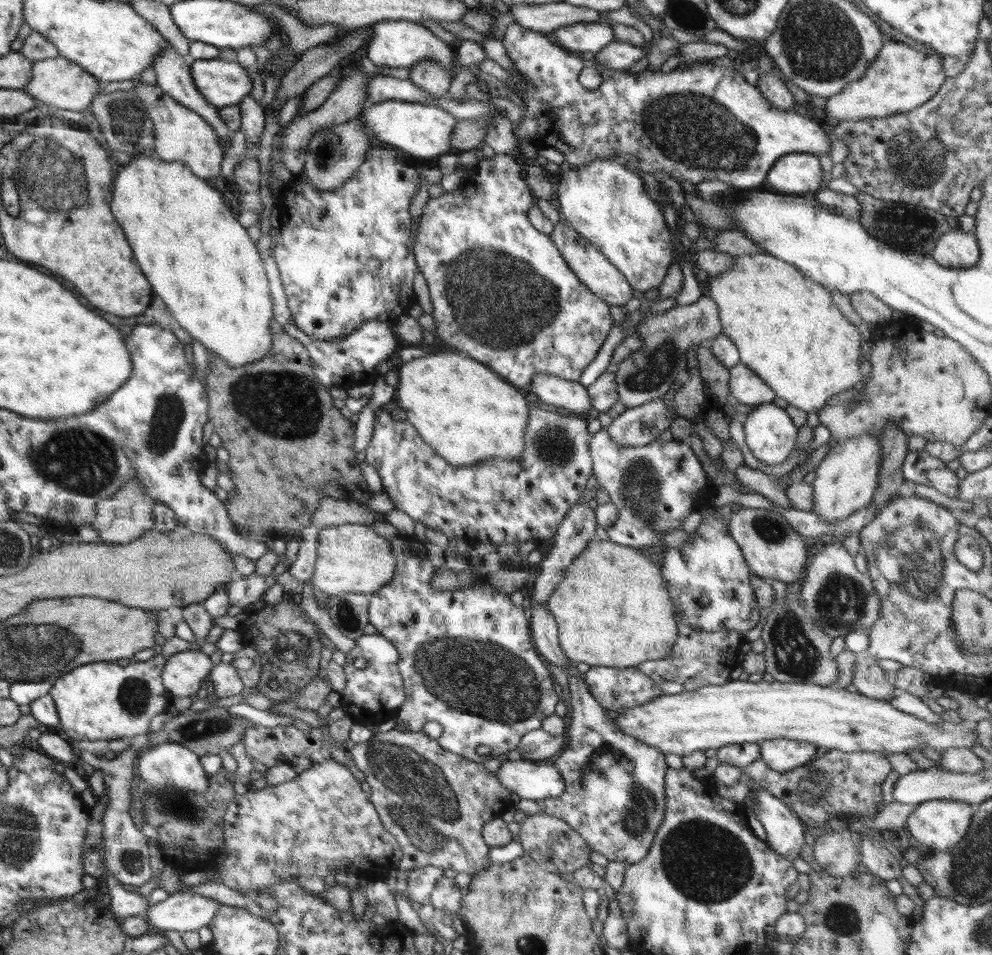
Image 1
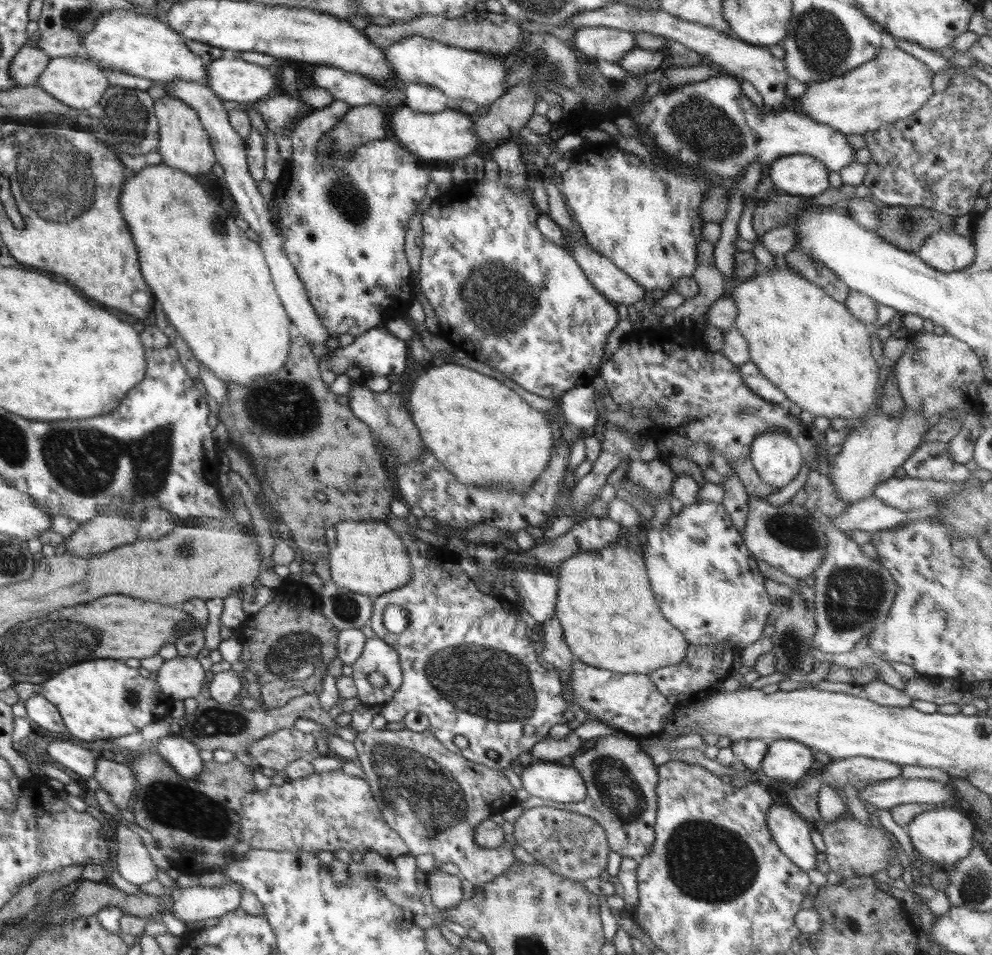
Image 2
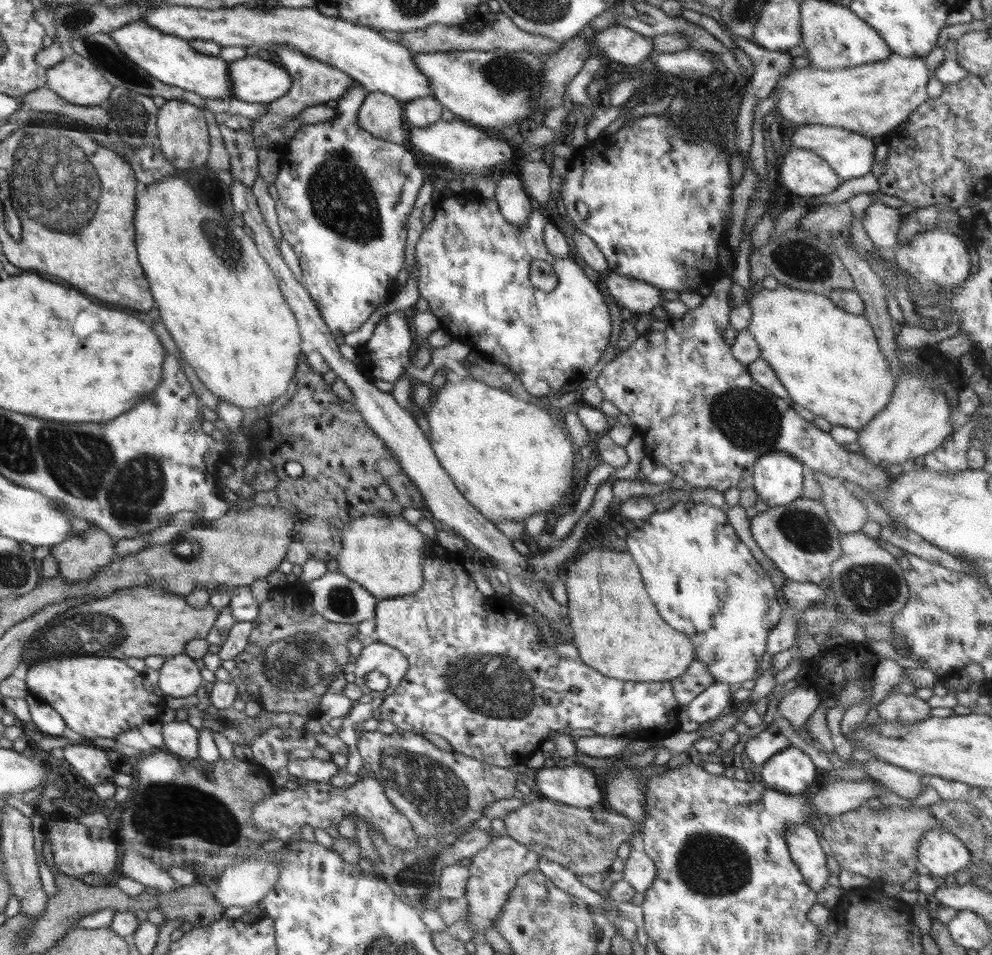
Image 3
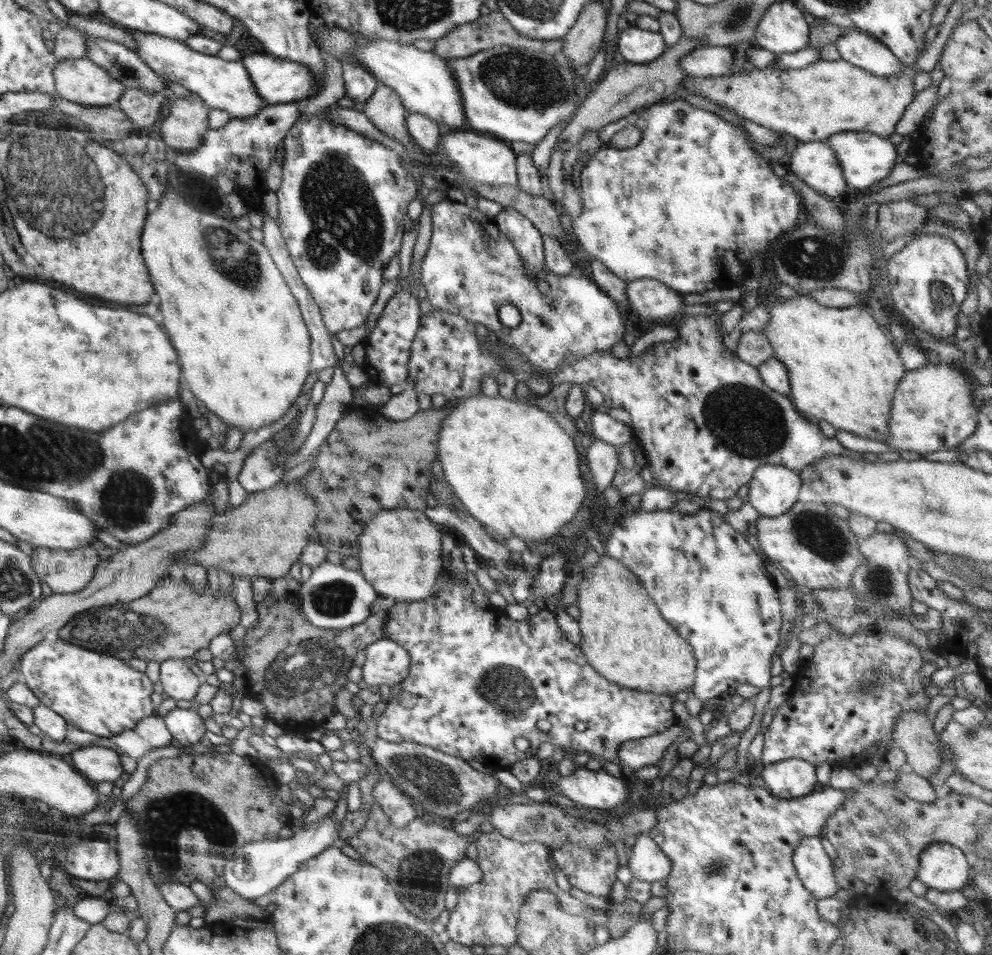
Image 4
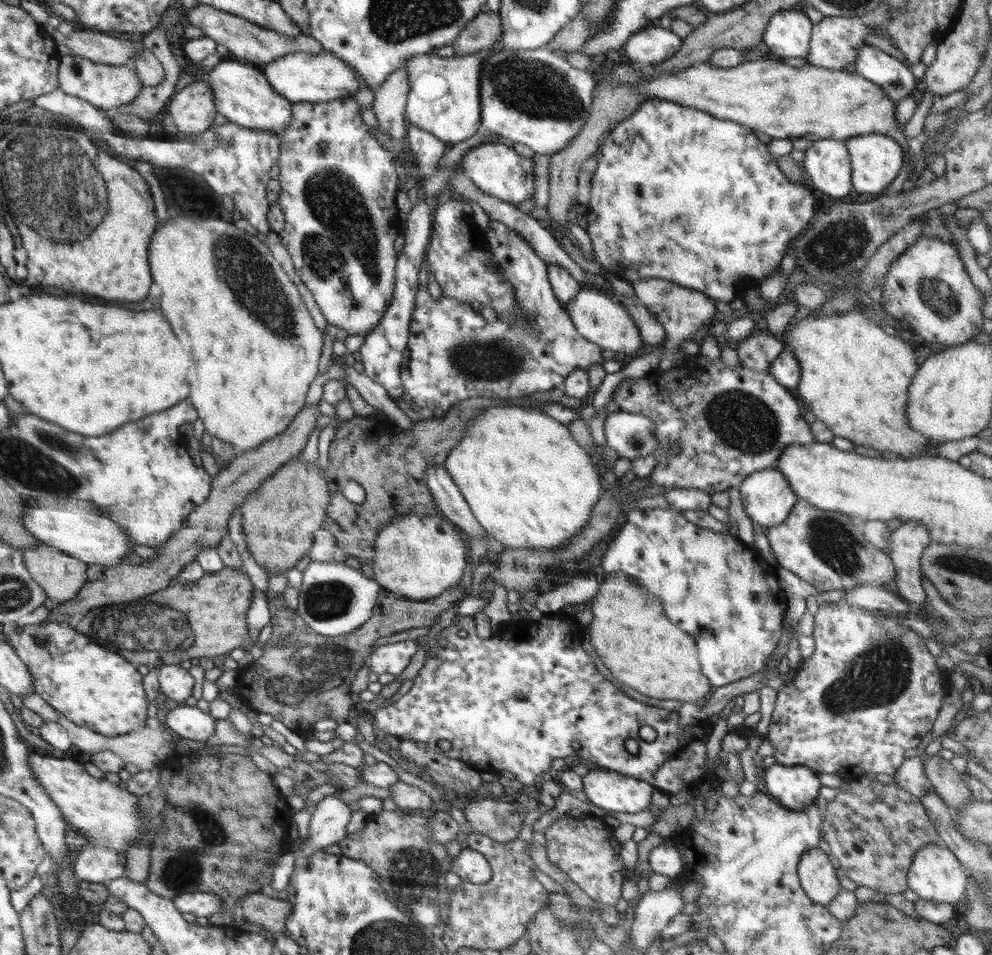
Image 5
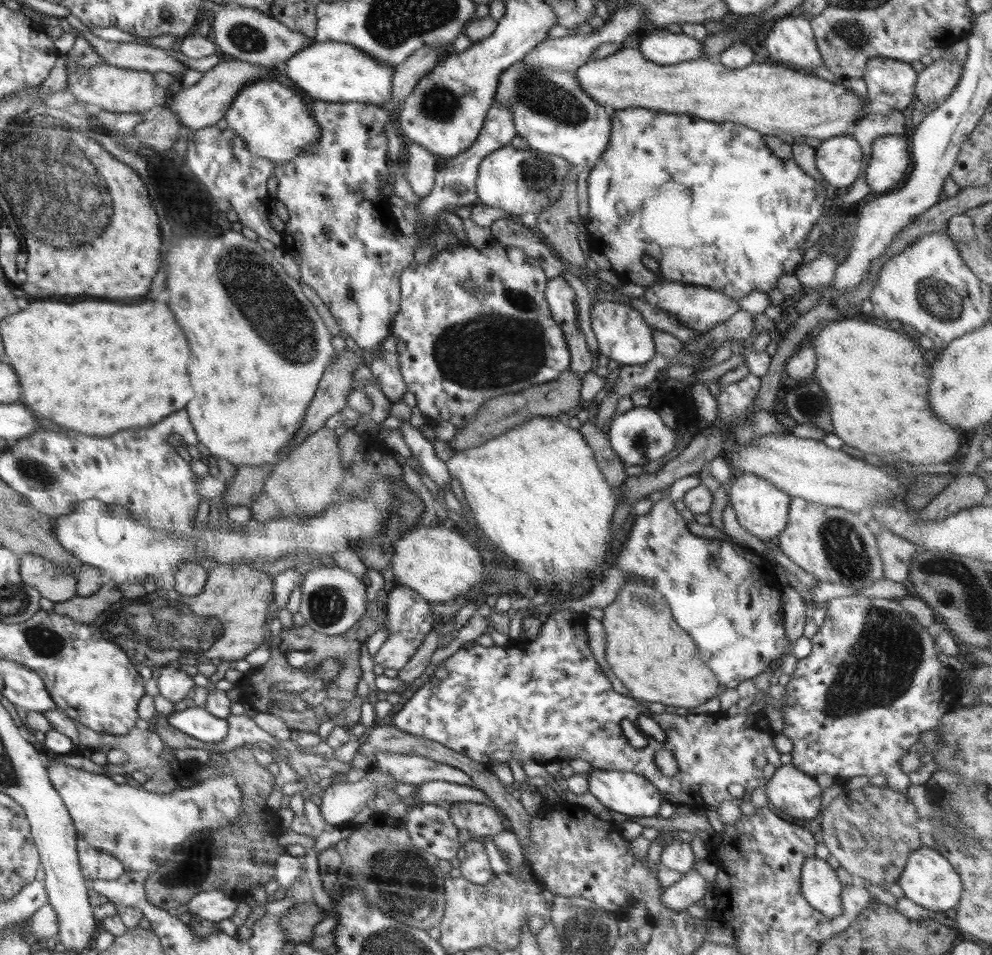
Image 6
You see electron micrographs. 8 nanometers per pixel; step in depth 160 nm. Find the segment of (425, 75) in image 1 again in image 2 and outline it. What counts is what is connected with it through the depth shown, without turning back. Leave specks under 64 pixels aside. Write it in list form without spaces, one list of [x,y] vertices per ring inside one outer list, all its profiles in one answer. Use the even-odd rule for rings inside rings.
[[[422,83],[403,86],[406,95],[404,105],[416,112],[430,114],[447,109],[449,98],[439,88]]]

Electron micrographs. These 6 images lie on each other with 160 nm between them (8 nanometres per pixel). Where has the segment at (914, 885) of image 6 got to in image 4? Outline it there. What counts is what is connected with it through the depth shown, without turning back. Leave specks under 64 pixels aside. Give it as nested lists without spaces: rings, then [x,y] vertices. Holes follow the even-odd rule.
[[[934,842],[921,852],[916,872],[916,879],[930,889],[960,891],[968,884],[970,866],[960,848],[947,842]]]

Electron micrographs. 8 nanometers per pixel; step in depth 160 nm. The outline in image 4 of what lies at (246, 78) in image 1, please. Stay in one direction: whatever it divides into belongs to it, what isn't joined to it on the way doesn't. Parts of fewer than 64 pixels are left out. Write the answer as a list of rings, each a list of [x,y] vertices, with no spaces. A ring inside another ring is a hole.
[[[256,53],[240,59],[248,71],[256,94],[268,105],[287,103],[292,101],[310,100],[315,97],[324,86],[317,82],[317,76],[301,62],[292,62],[283,58],[276,58],[268,54]]]

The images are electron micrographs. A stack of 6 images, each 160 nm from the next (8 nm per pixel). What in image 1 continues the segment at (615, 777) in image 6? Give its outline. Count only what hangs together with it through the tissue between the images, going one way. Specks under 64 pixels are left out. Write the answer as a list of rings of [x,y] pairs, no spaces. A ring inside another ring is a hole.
[[[502,761],[494,776],[520,799],[542,801],[564,794],[565,784],[552,761]]]

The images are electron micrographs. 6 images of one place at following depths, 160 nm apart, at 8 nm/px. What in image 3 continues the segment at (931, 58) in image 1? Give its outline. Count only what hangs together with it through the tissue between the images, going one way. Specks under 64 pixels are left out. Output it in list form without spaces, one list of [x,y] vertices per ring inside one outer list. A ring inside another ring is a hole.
[[[890,53],[886,60],[850,68],[824,70],[808,66],[794,70],[780,79],[768,98],[776,93],[780,115],[796,126],[810,123],[842,127],[873,138],[894,130],[929,99],[926,86],[930,75],[922,57]]]

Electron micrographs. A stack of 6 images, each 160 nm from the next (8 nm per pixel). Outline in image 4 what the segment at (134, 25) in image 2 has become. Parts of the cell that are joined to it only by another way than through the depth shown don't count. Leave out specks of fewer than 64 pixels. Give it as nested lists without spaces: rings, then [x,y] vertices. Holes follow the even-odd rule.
[[[138,29],[126,31],[131,33],[135,40],[138,58],[141,58],[158,76],[170,82],[177,82],[190,92],[196,93],[210,108],[222,109],[233,119],[256,116],[268,106],[267,102],[256,94],[250,75],[240,60],[227,61],[217,55],[195,51],[185,41],[178,39]]]

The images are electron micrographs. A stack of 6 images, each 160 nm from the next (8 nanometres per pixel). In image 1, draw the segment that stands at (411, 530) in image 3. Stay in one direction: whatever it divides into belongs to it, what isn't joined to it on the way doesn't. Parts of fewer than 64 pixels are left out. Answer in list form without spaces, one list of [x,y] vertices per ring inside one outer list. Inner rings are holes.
[[[348,523],[319,529],[317,559],[311,574],[311,586],[327,595],[378,592],[394,576],[395,556],[388,540],[360,523]]]

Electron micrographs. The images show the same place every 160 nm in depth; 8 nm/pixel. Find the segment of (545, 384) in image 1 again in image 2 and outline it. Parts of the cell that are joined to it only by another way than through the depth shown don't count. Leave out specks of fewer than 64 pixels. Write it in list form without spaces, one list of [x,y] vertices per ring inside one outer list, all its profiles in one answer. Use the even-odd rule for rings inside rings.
[[[592,385],[582,386],[568,390],[556,399],[568,425],[585,430],[596,424],[598,413],[594,404],[595,392]]]

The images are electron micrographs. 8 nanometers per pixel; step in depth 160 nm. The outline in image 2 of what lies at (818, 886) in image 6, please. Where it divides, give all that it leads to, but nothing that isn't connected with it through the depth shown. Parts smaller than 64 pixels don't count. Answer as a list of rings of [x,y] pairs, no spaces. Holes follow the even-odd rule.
[[[777,802],[766,814],[766,825],[782,854],[804,872],[816,870],[818,851],[811,841],[812,830],[806,820]]]

